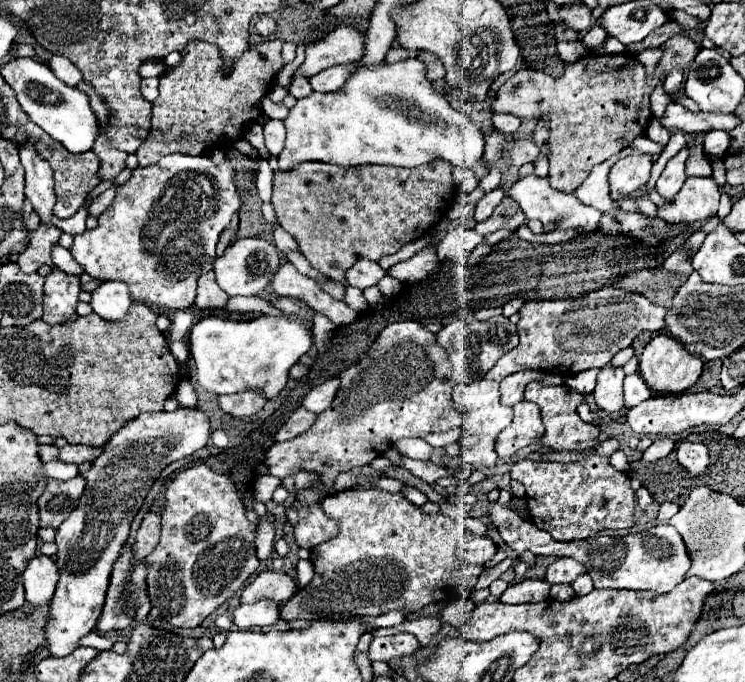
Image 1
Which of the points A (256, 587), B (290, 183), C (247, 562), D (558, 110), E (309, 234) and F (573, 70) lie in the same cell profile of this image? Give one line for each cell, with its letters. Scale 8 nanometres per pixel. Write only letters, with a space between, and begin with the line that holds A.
A
B E
C
D F

